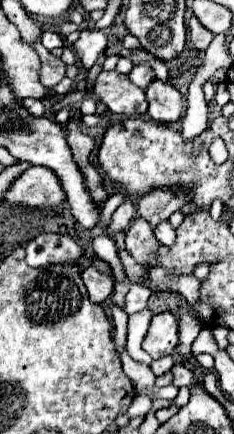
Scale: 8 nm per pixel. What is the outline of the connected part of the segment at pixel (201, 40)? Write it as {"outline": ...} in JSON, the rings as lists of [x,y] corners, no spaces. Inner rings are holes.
{"outline":[[[191,16],[188,21],[188,30],[190,41],[195,48],[207,48],[213,40],[213,34],[209,30],[205,30],[199,20],[195,16]]]}

